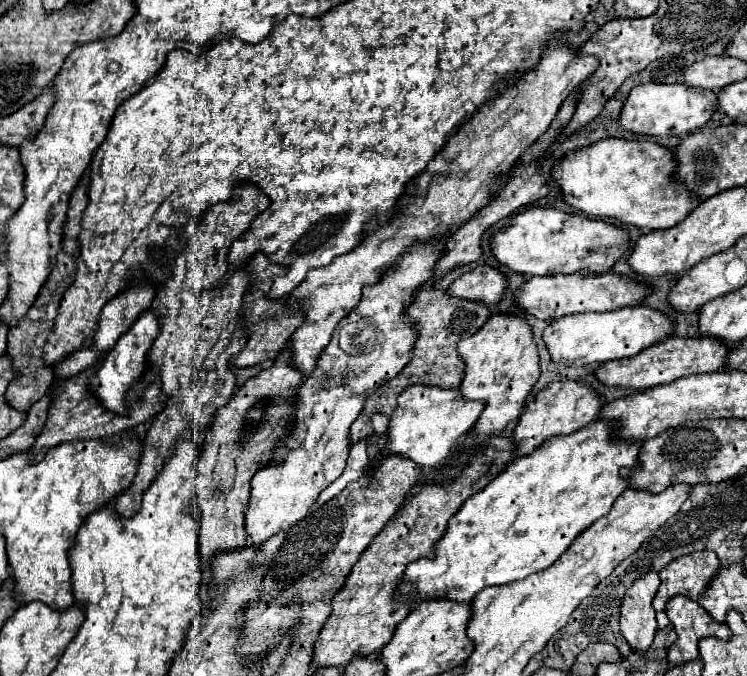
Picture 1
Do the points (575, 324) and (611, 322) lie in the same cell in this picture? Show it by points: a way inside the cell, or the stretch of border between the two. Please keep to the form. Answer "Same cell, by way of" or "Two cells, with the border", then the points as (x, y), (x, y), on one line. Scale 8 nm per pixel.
Same cell, by way of (593, 328)

